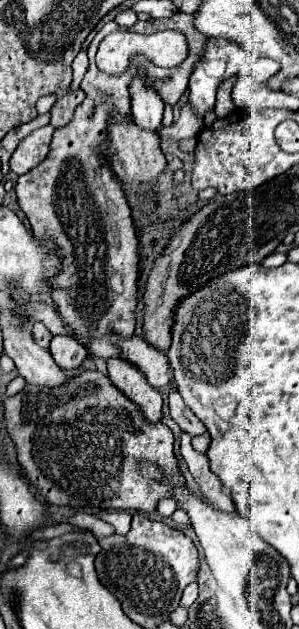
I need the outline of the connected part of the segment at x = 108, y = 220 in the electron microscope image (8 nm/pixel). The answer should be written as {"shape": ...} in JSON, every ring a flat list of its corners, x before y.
{"shape":[[107,22,97,32,87,50,91,64,81,82,81,90,85,92,83,104,77,106,67,126,55,130,49,156,17,180,19,204,33,226,33,234,45,244,53,242,57,254,63,258,57,276,51,280,51,298,71,336,83,346,93,336,117,334,125,340,135,330,139,240,125,194,99,152,99,146,107,138,107,120,113,112,129,116,129,82,137,74,137,62,147,62,145,56,135,56,129,70,121,76,111,76,97,68,95,54,101,40,119,28,117,22]]}

